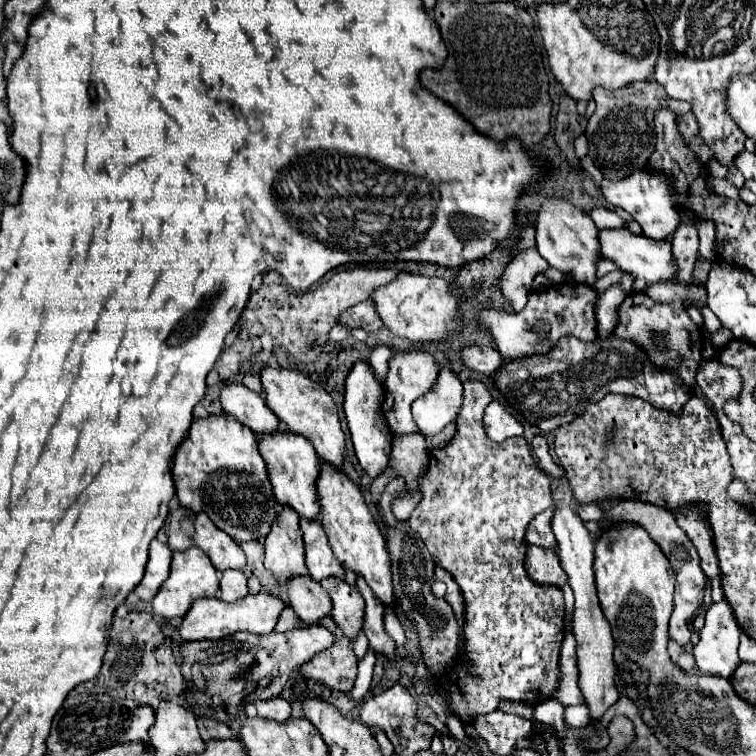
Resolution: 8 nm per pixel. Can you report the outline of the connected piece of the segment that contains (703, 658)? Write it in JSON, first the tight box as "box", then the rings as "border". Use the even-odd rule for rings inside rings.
{"box":[693,599,741,679],"border":[[[725,599],[713,603],[705,615],[705,627],[701,629],[699,643],[693,647],[695,667],[699,667],[703,673],[729,679],[729,675],[741,663],[737,657],[739,635],[739,625],[735,623],[733,611]]]}

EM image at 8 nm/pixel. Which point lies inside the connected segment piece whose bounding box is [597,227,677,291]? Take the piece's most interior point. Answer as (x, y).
(649, 260)

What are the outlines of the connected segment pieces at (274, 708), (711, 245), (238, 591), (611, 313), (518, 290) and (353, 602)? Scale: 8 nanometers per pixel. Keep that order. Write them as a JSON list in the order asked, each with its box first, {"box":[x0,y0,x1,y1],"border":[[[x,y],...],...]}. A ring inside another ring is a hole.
[{"box":[253,697,291,723],"border":[[[271,697],[267,701],[257,701],[257,703],[253,703],[253,707],[265,719],[275,719],[279,723],[283,723],[283,721],[287,721],[291,717],[291,705],[283,697]]]},{"box":[695,221,715,261],"border":[[[699,221],[695,223],[699,231],[699,255],[707,261],[715,259],[715,237],[713,237],[713,223]]]},{"box":[221,569,247,603],"border":[[[227,569],[221,575],[221,599],[227,603],[239,601],[247,595],[247,577],[243,571]]]},{"box":[595,285,625,339],"border":[[[613,285],[599,295],[595,305],[595,317],[597,317],[597,333],[601,339],[613,333],[617,325],[617,309],[623,303],[623,299],[625,293],[621,291],[621,285]]]},{"box":[501,249,549,313],"border":[[[527,249],[519,253],[507,267],[505,275],[501,279],[501,291],[505,299],[513,305],[513,311],[519,313],[523,305],[527,305],[527,297],[531,293],[529,289],[529,273],[545,271],[549,265],[541,259],[537,249]]]},{"box":[321,577,363,641],"border":[[[327,577],[321,581],[323,589],[329,593],[333,601],[331,617],[339,625],[345,637],[351,641],[357,637],[357,633],[363,629],[363,597],[359,595],[359,589],[355,585],[345,583],[339,577]]]}]

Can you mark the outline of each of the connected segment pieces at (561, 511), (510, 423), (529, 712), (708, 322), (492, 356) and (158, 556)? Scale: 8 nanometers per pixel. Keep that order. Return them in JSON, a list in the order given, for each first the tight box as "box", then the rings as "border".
[{"box":[551,503,619,723],"border":[[[555,503],[555,513],[551,519],[553,533],[557,537],[557,555],[561,559],[561,567],[569,577],[569,585],[575,593],[575,613],[573,613],[573,627],[577,637],[577,661],[579,661],[579,687],[591,709],[591,723],[595,723],[617,699],[619,691],[615,687],[615,663],[613,663],[613,647],[615,641],[611,637],[611,627],[599,607],[597,589],[593,581],[593,549],[595,539],[587,531],[585,523],[569,503]]]},{"box":[483,401,523,443],"border":[[[497,401],[487,405],[483,425],[485,425],[485,431],[487,431],[489,439],[499,441],[499,443],[509,439],[509,437],[523,435],[521,423],[511,413],[507,413],[505,407],[501,403],[497,403]]]},{"box":[498,701,535,720],"border":[[[502,701],[498,707],[499,710],[502,710],[506,713],[514,713],[530,720],[533,720],[533,713],[535,707],[533,705],[527,705],[526,703],[512,702],[512,701]]]},{"box":[697,305,719,333],"border":[[[697,305],[697,309],[699,309],[699,313],[703,315],[703,325],[707,327],[707,331],[715,333],[715,331],[719,329],[719,321],[715,319],[715,313],[713,313],[707,305]]]},{"box":[459,345,503,375],"border":[[[481,345],[463,347],[459,351],[459,359],[467,369],[477,371],[481,375],[495,375],[499,363],[503,363],[503,357],[493,347],[481,347]]]},{"box":[135,539,171,601],"border":[[[153,539],[149,545],[149,561],[147,561],[147,569],[145,569],[145,577],[143,581],[135,587],[135,593],[141,601],[151,601],[155,597],[155,593],[159,591],[159,587],[165,583],[165,579],[169,577],[169,565],[171,565],[171,551],[165,543],[161,543],[159,539]]]}]

